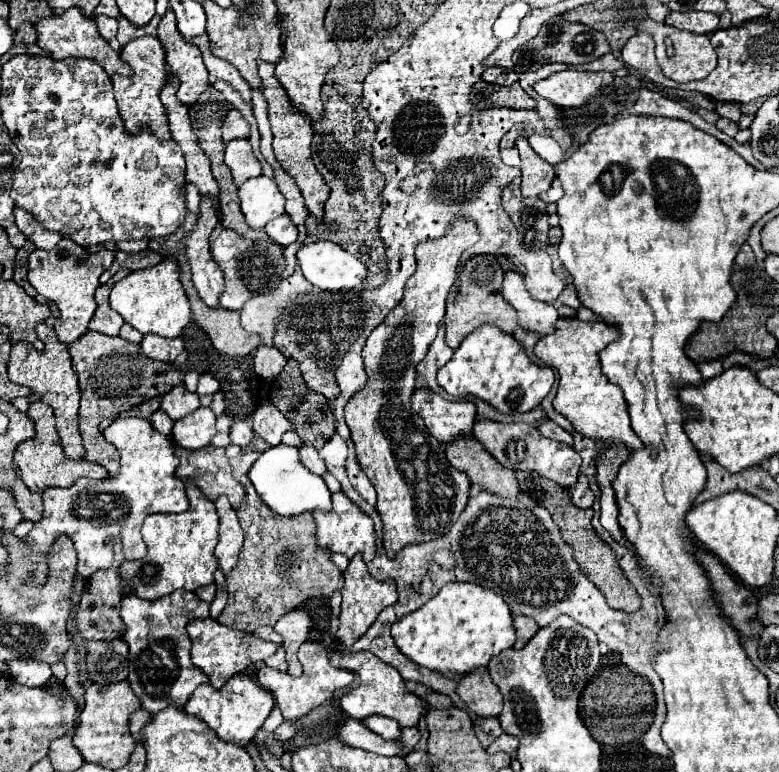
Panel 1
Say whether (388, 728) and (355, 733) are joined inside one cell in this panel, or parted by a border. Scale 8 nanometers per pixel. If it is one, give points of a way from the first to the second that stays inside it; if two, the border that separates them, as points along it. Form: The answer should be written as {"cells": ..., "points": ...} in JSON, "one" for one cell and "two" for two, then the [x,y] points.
{"cells":"two","points":[[362,721],[364,726],[367,726],[370,730],[372,730],[372,732],[379,734],[380,736],[382,736],[382,738],[388,740],[399,740]]}

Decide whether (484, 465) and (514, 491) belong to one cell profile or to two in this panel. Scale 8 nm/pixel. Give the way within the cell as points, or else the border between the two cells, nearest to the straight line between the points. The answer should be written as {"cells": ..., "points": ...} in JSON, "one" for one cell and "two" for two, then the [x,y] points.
{"cells":"one","points":[[501,474]]}

